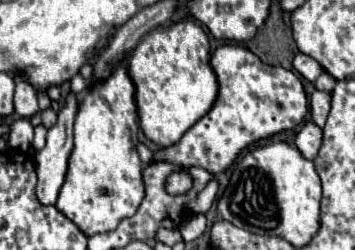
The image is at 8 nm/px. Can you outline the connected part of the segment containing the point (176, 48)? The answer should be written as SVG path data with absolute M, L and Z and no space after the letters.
M191 19L147 33L131 53L129 75L135 83L139 125L145 137L159 147L175 145L183 133L209 113L219 93L219 81L211 67L209 39L201 25Z

